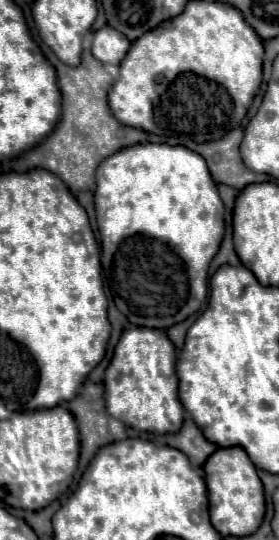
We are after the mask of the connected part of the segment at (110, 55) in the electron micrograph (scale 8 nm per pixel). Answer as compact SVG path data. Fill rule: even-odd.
M105 26L95 32L91 52L103 64L119 64L125 58L129 46L131 42L125 34L119 34L115 28Z

